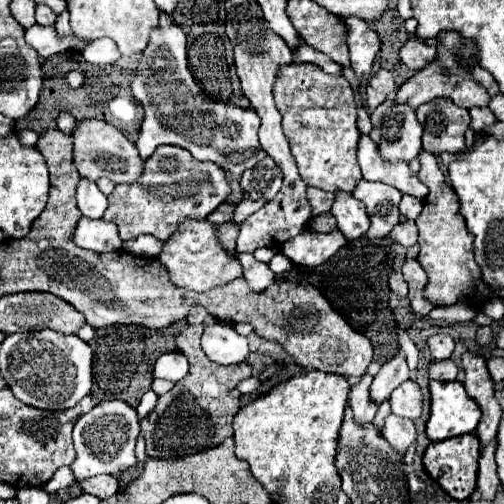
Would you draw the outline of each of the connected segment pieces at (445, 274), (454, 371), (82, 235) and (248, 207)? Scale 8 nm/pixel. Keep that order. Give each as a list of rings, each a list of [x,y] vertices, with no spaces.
[[[422,151],[418,155],[418,161],[420,161],[418,177],[430,189],[428,197],[424,199],[424,209],[416,219],[420,245],[418,263],[428,275],[426,299],[436,307],[450,307],[460,301],[466,301],[468,305],[480,309],[488,301],[494,287],[486,285],[486,281],[482,279],[482,269],[474,259],[474,239],[472,239],[474,235],[466,229],[464,217],[460,213],[458,195],[450,185],[446,185],[436,155]]]
[[[444,359],[444,361],[434,361],[428,367],[428,377],[430,379],[438,379],[438,381],[456,381],[458,375],[458,367],[452,359]]]
[[[82,217],[74,231],[74,241],[82,249],[90,249],[96,253],[118,251],[122,247],[122,239],[118,237],[118,229],[104,219],[88,219]]]
[[[244,199],[244,201],[240,201],[238,205],[236,205],[236,209],[234,209],[234,221],[232,223],[242,223],[242,221],[246,221],[254,211],[258,211],[260,207],[264,207],[266,205],[266,201],[250,201],[250,199]]]

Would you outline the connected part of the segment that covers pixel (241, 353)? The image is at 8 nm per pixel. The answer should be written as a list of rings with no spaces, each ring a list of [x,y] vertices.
[[[206,323],[202,335],[202,349],[210,361],[220,365],[234,365],[246,359],[248,339],[238,335],[232,325]]]

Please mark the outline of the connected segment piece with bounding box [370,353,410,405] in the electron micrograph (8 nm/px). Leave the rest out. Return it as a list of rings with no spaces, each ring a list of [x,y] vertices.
[[[398,353],[394,359],[384,363],[382,369],[376,373],[376,377],[370,385],[370,401],[376,401],[376,405],[380,405],[408,377],[410,377],[410,369],[406,365],[406,357],[404,357],[404,353]]]

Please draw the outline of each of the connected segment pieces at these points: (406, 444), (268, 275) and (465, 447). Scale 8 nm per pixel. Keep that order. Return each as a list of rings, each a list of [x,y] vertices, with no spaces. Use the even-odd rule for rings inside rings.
[[[388,415],[384,429],[382,429],[382,435],[404,457],[416,439],[416,429],[414,429],[414,423],[410,419]]]
[[[240,253],[238,261],[244,269],[244,279],[248,281],[252,291],[264,291],[276,279],[276,275],[270,271],[270,267],[266,263],[256,261],[252,253]]]
[[[460,435],[444,441],[434,441],[428,445],[422,463],[430,479],[434,479],[452,499],[466,499],[476,489],[476,473],[478,473],[478,439],[474,435]]]

